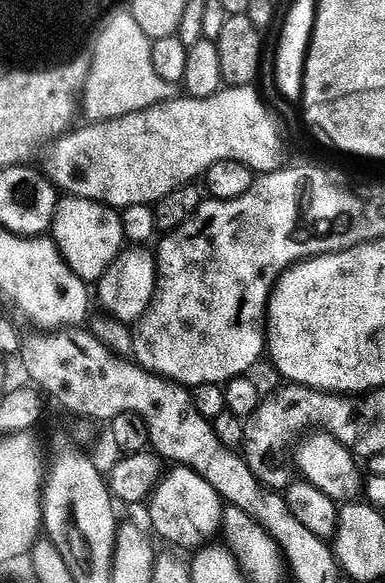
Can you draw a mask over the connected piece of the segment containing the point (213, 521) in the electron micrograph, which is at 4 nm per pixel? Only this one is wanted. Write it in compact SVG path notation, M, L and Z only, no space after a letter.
M175 466L162 477L148 501L149 520L163 540L179 548L198 550L220 535L223 526L224 501L205 477L191 468Z

